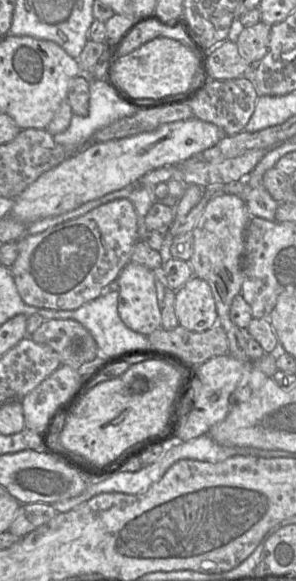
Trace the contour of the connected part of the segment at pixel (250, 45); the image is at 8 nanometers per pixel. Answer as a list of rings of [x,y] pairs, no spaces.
[[[260,21],[244,27],[235,41],[242,58],[256,65],[268,52],[271,26]]]

